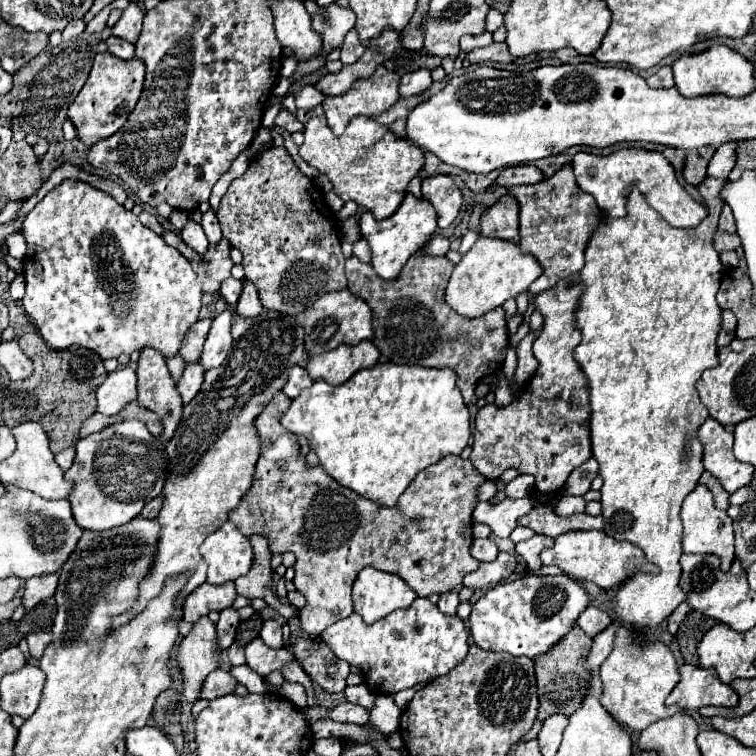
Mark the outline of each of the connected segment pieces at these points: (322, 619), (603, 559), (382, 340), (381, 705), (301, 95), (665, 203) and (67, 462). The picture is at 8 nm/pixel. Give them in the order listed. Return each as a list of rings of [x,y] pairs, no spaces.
[[[279,392],[257,418],[257,430],[261,430],[261,456],[255,468],[253,488],[247,492],[245,500],[241,500],[241,504],[229,514],[229,520],[245,536],[265,536],[271,542],[273,554],[293,552],[297,556],[293,584],[301,594],[295,590],[289,592],[287,598],[299,610],[307,602],[307,606],[299,614],[301,628],[307,634],[319,636],[327,626],[335,624],[341,618],[347,618],[353,612],[351,588],[357,574],[365,566],[397,574],[419,596],[455,590],[463,584],[465,574],[477,570],[479,562],[469,554],[469,546],[473,542],[471,514],[479,502],[477,488],[487,478],[473,468],[471,460],[463,460],[461,456],[441,458],[433,468],[421,472],[421,476],[417,476],[417,480],[409,484],[409,488],[401,494],[399,502],[393,508],[385,508],[369,498],[355,494],[349,488],[339,486],[319,464],[307,466],[305,458],[301,458],[297,436],[281,426],[281,416],[283,412],[287,412],[289,404],[291,400],[283,392]]]
[[[573,530],[573,532],[565,532],[557,536],[555,546],[541,552],[541,560],[547,566],[559,566],[565,574],[573,578],[595,582],[603,590],[617,588],[621,586],[621,582],[625,582],[633,574],[649,568],[645,554],[637,546],[625,540],[617,542],[615,538],[605,536],[605,532],[599,532],[599,530]]]
[[[423,250],[415,252],[409,262],[405,264],[401,276],[393,282],[381,280],[371,264],[363,264],[359,258],[351,256],[345,262],[345,274],[349,280],[349,290],[363,298],[369,308],[373,310],[373,344],[377,346],[377,350],[387,356],[391,362],[395,364],[417,364],[417,366],[427,366],[427,368],[455,368],[455,372],[459,374],[459,390],[463,392],[463,400],[465,404],[477,404],[477,396],[475,396],[475,386],[477,382],[489,374],[495,374],[497,370],[501,370],[503,360],[505,360],[505,348],[509,346],[509,334],[507,334],[507,322],[505,322],[505,312],[503,308],[495,308],[479,318],[465,318],[459,316],[457,312],[453,312],[447,304],[445,304],[445,288],[449,282],[449,272],[455,268],[455,264],[449,258],[437,258],[437,256],[429,256]]]
[[[381,694],[381,696],[377,696],[375,708],[369,714],[369,724],[373,728],[377,728],[379,732],[383,732],[385,736],[389,736],[399,726],[399,714],[401,714],[401,710],[395,706],[393,698]]]
[[[303,86],[295,94],[295,104],[297,104],[297,108],[303,108],[303,110],[311,110],[311,108],[319,106],[323,100],[325,100],[325,96],[315,86]]]
[[[621,148],[617,152],[611,152],[609,156],[595,156],[587,152],[579,152],[573,156],[571,162],[575,170],[577,184],[583,188],[583,192],[591,194],[597,202],[597,206],[605,217],[620,218],[627,214],[626,203],[629,190],[635,186],[641,190],[645,200],[671,224],[677,228],[693,228],[701,224],[701,220],[707,216],[707,208],[699,202],[695,202],[685,188],[677,182],[673,166],[667,162],[667,158],[661,152],[647,152],[639,148]]]
[[[67,448],[65,452],[59,452],[59,454],[55,456],[55,460],[57,460],[57,464],[61,466],[61,470],[69,470],[71,464],[73,464],[73,456],[75,456],[75,448]]]

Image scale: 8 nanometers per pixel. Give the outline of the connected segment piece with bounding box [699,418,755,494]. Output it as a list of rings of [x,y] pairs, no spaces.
[[[707,418],[699,428],[699,440],[705,448],[705,470],[711,472],[729,494],[753,480],[755,468],[733,456],[733,432],[725,430],[717,420]]]

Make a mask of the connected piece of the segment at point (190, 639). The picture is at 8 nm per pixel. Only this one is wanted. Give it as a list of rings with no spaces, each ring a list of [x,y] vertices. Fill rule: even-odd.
[[[205,618],[195,622],[195,628],[185,636],[177,650],[177,662],[183,676],[183,696],[195,704],[201,700],[201,688],[209,672],[221,666],[221,648],[215,624]]]

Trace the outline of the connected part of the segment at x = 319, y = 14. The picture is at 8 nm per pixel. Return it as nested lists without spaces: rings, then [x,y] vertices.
[[[339,4],[319,6],[311,14],[311,28],[323,40],[323,48],[317,52],[317,56],[327,56],[335,48],[341,48],[343,36],[353,26],[355,26],[355,12],[351,8]]]

